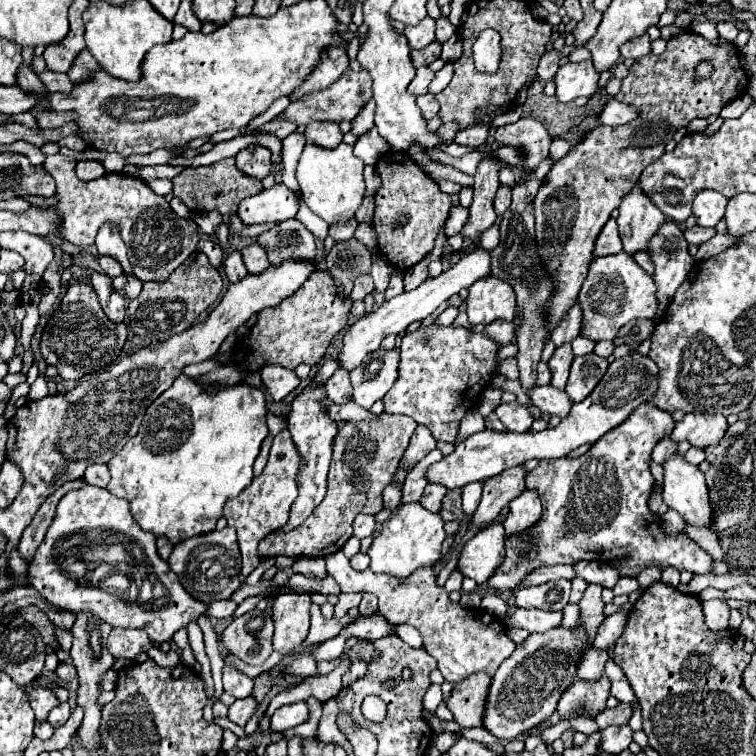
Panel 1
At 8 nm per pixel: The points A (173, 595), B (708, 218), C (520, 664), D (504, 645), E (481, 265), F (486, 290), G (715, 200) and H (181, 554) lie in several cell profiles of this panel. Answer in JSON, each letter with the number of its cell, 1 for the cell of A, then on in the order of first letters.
{"A":1,"B":2,"C":3,"D":4,"E":5,"F":6,"G":2,"H":7}

